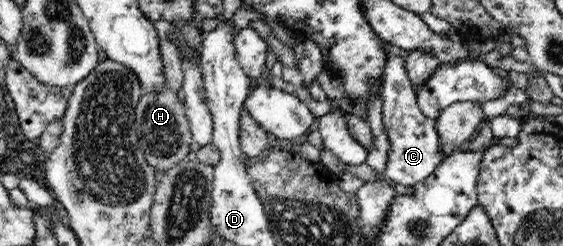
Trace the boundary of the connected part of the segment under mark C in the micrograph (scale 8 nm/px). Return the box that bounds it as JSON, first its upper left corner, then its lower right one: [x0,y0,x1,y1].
[381,55,445,187]

